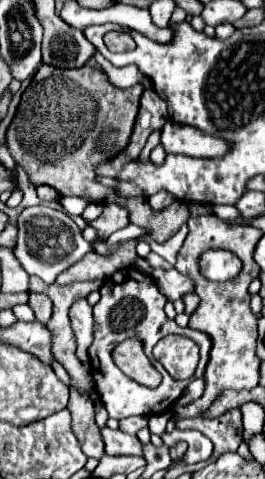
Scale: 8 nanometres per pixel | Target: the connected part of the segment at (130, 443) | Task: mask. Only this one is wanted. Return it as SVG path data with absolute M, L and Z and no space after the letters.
M104 427L102 437L108 455L142 455L142 443L138 441L136 435L128 435L118 429L114 431L110 427Z

